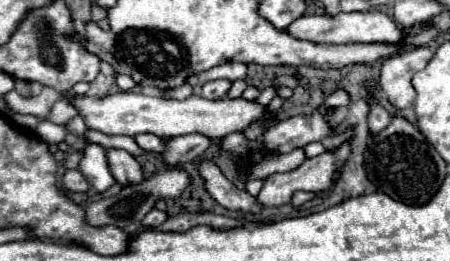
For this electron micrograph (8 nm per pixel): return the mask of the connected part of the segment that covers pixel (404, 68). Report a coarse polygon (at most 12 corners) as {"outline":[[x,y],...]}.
{"outline":[[428,47],[392,55],[378,83],[394,107],[416,97],[412,77],[434,53]]}

